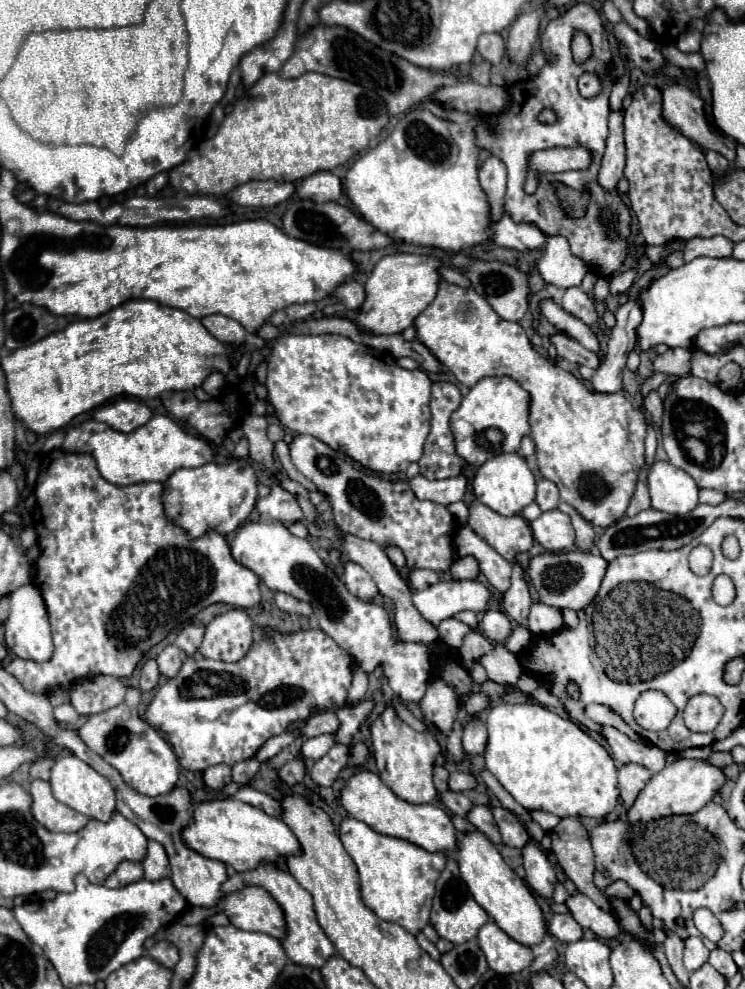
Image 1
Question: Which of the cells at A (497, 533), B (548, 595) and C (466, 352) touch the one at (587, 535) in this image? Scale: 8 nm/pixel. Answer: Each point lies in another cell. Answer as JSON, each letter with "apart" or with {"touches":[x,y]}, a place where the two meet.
{"A":"apart","B":{"touches":[584,550]},"C":{"touches":[579,514]}}

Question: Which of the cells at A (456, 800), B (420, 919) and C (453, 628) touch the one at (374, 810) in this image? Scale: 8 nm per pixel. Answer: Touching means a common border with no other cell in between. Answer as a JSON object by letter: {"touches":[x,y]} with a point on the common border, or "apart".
{"A":{"touches":[446,809]},"B":{"touches":[394,836]},"C":"apart"}

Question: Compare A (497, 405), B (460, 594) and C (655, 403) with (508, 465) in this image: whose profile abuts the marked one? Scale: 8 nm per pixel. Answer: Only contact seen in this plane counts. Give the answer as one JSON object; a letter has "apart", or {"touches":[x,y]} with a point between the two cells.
{"A":{"touches":[497,455]},"B":"apart","C":"apart"}

